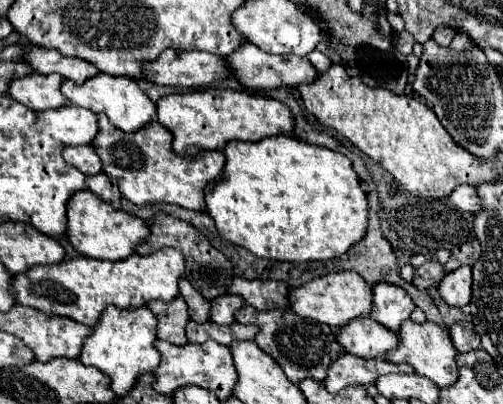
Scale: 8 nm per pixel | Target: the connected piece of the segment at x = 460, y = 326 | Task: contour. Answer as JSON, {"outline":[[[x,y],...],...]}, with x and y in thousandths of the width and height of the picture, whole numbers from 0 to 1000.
{"outline":[[[905,797],[893,812],[893,827],[897,827],[897,842],[913,871],[936,871],[936,866],[956,861],[952,827],[948,827],[944,807],[932,797]]]}

